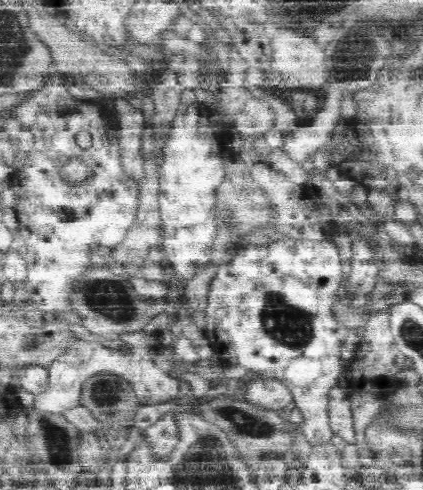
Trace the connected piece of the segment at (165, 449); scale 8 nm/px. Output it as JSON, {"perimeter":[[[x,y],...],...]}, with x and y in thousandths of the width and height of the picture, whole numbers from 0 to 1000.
{"perimeter":[[[404,843],[385,845],[359,867],[338,878],[340,908],[352,912],[362,941],[371,947],[400,943],[404,924],[423,904],[423,878]]]}

